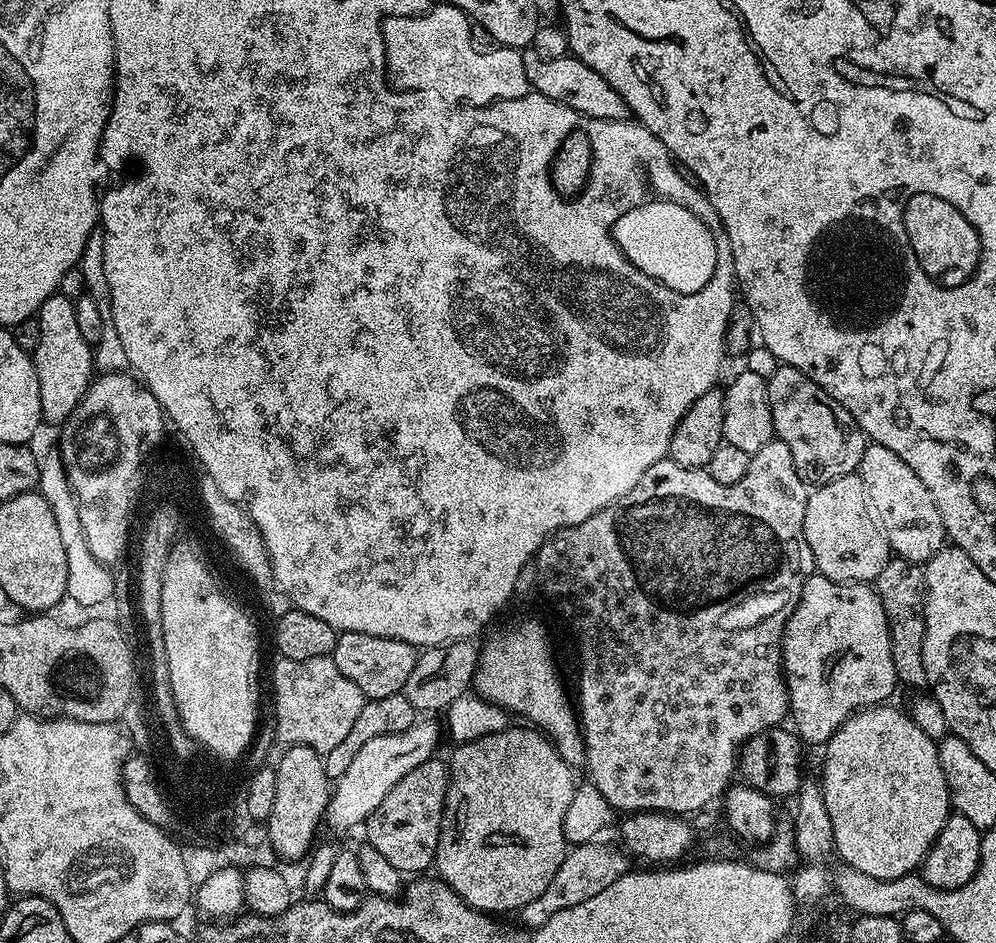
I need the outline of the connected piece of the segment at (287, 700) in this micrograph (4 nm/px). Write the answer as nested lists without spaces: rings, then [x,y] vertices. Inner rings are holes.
[[[331,656],[305,660],[277,659],[272,668],[272,704],[276,707],[275,739],[281,745],[310,746],[321,754],[334,750],[358,719],[366,697],[338,666]]]

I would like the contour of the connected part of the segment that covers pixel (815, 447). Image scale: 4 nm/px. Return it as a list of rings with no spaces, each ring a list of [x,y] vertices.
[[[780,364],[772,376],[767,377],[770,412],[772,414],[772,430],[775,439],[786,442],[790,446],[790,454],[794,454],[794,466],[798,470],[798,478],[802,478],[809,486],[819,486],[839,476],[853,475],[862,462],[862,454],[866,447],[866,437],[862,429],[852,420],[852,415],[841,404],[834,402],[822,386],[815,384],[802,370],[794,370],[794,366]]]

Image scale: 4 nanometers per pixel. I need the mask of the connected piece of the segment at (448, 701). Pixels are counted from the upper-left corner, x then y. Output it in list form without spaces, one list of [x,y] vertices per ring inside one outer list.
[[[475,639],[459,640],[449,644],[439,644],[437,648],[423,649],[414,662],[414,670],[410,678],[406,678],[406,686],[402,695],[414,706],[417,713],[443,713],[456,699],[465,696],[473,687],[476,679],[476,667],[480,661],[481,645]]]

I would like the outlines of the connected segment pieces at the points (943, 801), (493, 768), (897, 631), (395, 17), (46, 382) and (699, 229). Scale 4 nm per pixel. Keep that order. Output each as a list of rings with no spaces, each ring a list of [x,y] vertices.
[[[873,706],[857,712],[828,739],[828,743],[822,748],[822,752],[824,752],[822,787],[826,802],[826,814],[830,814],[830,826],[834,826],[835,855],[841,856],[839,859],[843,863],[854,866],[854,870],[862,870],[862,874],[870,874],[870,878],[882,878],[883,880],[913,875],[923,865],[930,846],[938,838],[942,826],[948,821],[950,815],[948,787],[946,786],[946,778],[942,774],[942,766],[938,762],[937,741],[927,737],[907,711],[899,712],[896,708],[888,707],[892,706]]]
[[[507,726],[500,732],[474,741],[457,743],[448,765],[448,793],[444,821],[438,838],[436,863],[439,879],[479,912],[519,913],[526,902],[534,902],[558,874],[566,851],[563,819],[578,785],[573,765],[566,763],[547,735],[531,727]]]
[[[899,558],[889,559],[886,566],[882,566],[882,574],[878,574],[878,578],[874,581],[874,587],[880,596],[882,606],[886,610],[886,618],[888,619],[888,629],[890,630],[890,654],[894,654],[894,670],[896,671],[896,679],[901,685],[909,684],[912,688],[924,688],[927,685],[926,670],[922,662],[922,642],[924,641],[924,569],[919,564],[912,564],[909,560]]]
[[[446,2],[440,4],[440,6],[433,5],[426,12],[424,20],[400,20],[400,12],[384,12],[384,16],[380,16],[380,49],[384,51],[384,88],[388,88],[388,92],[392,92],[392,96],[400,96],[400,86],[404,86],[404,88],[438,88],[438,90],[446,90],[450,94],[458,94],[458,98],[468,98],[472,102],[488,102],[488,100],[498,98],[498,96],[506,96],[506,98],[508,96],[524,97],[529,92],[530,86],[529,79],[526,78],[523,53],[519,49],[503,46],[495,47],[494,50],[488,50],[485,53],[480,52],[472,40],[470,18],[461,8],[452,7]]]
[[[62,295],[46,298],[38,313],[40,333],[34,353],[38,390],[42,390],[42,417],[56,426],[63,425],[78,406],[94,379],[94,348],[78,331],[76,305]]]
[[[652,198],[619,216],[612,237],[628,261],[676,293],[698,293],[716,275],[717,244],[712,231],[679,201]]]

